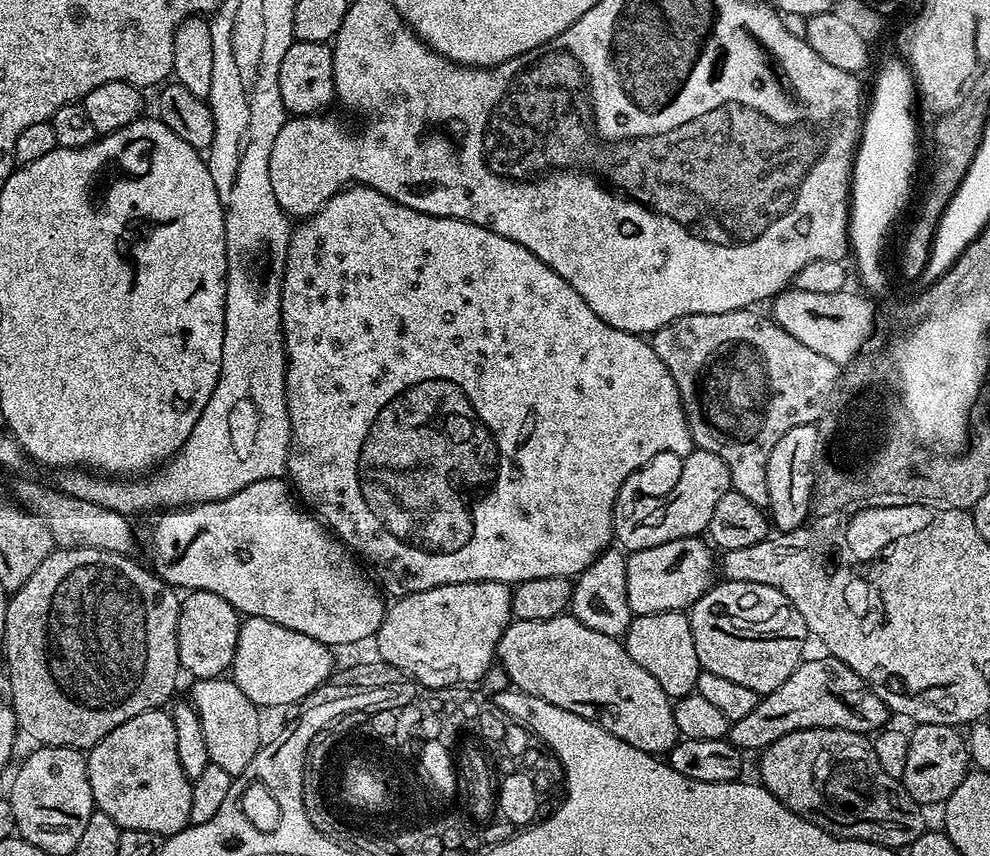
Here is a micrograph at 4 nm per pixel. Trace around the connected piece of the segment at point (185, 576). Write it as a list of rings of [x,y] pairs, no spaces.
[[[277,478],[254,482],[250,486],[238,490],[238,494],[230,494],[230,498],[164,510],[157,516],[160,517],[157,518],[156,525],[152,528],[152,564],[150,563],[150,568],[161,580],[165,580],[177,590],[213,592],[218,594],[218,598],[226,598],[226,602],[230,602],[230,606],[234,606],[237,612],[245,617],[257,616],[258,618],[266,618],[270,622],[278,622],[290,630],[298,630],[298,634],[310,634],[310,638],[314,638],[318,642],[329,646],[356,644],[359,640],[371,641],[375,637],[376,631],[382,626],[386,611],[386,600],[382,595],[381,589],[373,583],[369,573],[357,563],[353,553],[345,545],[341,544],[331,531],[326,530],[325,525],[315,515],[309,514],[301,507],[293,489],[283,479]]]

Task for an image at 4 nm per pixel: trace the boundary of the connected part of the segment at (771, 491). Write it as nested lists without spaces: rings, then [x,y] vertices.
[[[813,424],[794,426],[782,438],[778,446],[770,450],[770,462],[766,462],[767,511],[777,533],[783,534],[802,527],[809,519],[808,511],[814,508],[814,489],[818,484],[816,459],[820,456],[822,441],[819,430]]]

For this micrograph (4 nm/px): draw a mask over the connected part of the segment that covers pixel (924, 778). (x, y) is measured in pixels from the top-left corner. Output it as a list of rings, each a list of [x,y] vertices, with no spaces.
[[[916,724],[913,729],[908,737],[910,751],[906,753],[906,770],[902,781],[904,789],[918,805],[943,805],[950,798],[950,794],[958,790],[958,786],[970,771],[965,733],[951,724]]]

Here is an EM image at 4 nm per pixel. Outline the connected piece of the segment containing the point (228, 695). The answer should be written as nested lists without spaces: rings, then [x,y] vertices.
[[[219,678],[212,680],[197,679],[192,685],[192,697],[190,703],[196,709],[198,718],[202,722],[202,735],[206,737],[206,754],[214,766],[222,766],[226,774],[238,777],[246,766],[254,758],[254,754],[260,749],[262,737],[260,737],[261,709],[256,707],[231,678]]]

